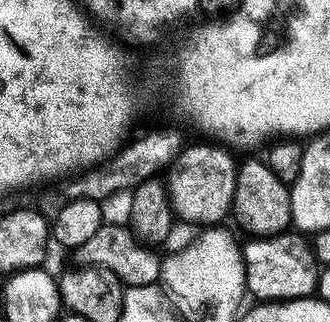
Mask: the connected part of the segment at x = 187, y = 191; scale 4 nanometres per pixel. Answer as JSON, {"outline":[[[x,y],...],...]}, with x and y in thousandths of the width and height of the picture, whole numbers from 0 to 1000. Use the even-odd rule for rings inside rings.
{"outline":[[[567,444],[509,522],[515,634],[542,686],[567,683],[576,696],[600,696],[597,702],[661,702],[676,693],[682,671],[688,680],[700,668],[721,509],[709,497],[712,475],[694,457],[645,444]]]}

